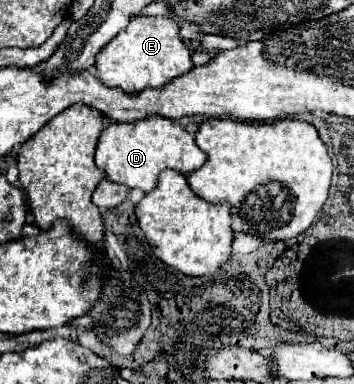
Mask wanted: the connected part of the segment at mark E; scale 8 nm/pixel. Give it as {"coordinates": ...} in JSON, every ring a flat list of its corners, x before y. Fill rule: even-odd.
{"coordinates":[[146,17,130,21,126,31,120,31,96,59,98,77,110,87,120,87,126,93,138,93,148,87,164,87,172,79,194,69,192,53,180,37,180,27,170,17]]}

